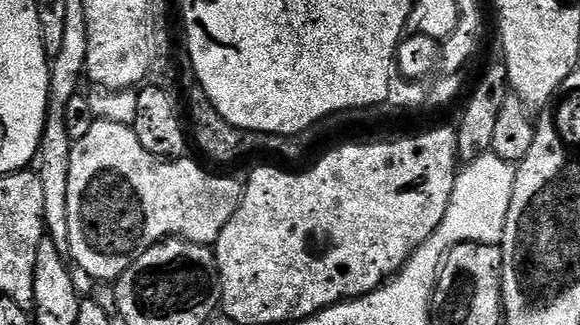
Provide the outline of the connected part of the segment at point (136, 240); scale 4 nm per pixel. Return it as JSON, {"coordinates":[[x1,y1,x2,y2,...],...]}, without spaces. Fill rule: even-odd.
{"coordinates":[[96,121,94,128,90,128,87,136,82,136,82,140,72,143,72,151,70,152,67,211,69,213,69,255,71,261,75,265,77,262,92,277,92,280,115,283,116,279,122,276,122,272,126,272,126,268,130,268,130,264,134,264,134,260,138,260,138,256,142,256,142,252,146,252,146,248,164,241,165,238,185,238,187,242,212,246,218,240,222,228,226,228,230,216,234,216,234,212,238,212,238,204,244,194,244,188,239,181,236,183,232,178,223,178,220,174,211,174,210,171,203,170,198,163,191,162,190,158,188,156,175,160,156,158,150,152,146,152,146,148,142,148,133,127,126,124]]}

